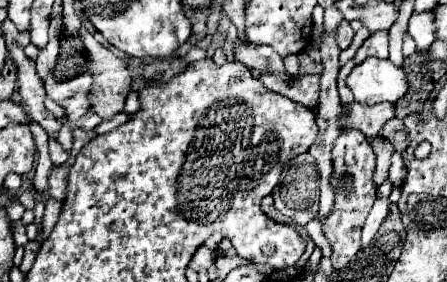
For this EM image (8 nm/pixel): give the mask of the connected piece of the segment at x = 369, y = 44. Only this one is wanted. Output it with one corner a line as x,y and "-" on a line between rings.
374,31
362,43
362,47
356,51
354,61
362,63
370,55
374,55
374,57
388,57
388,31

